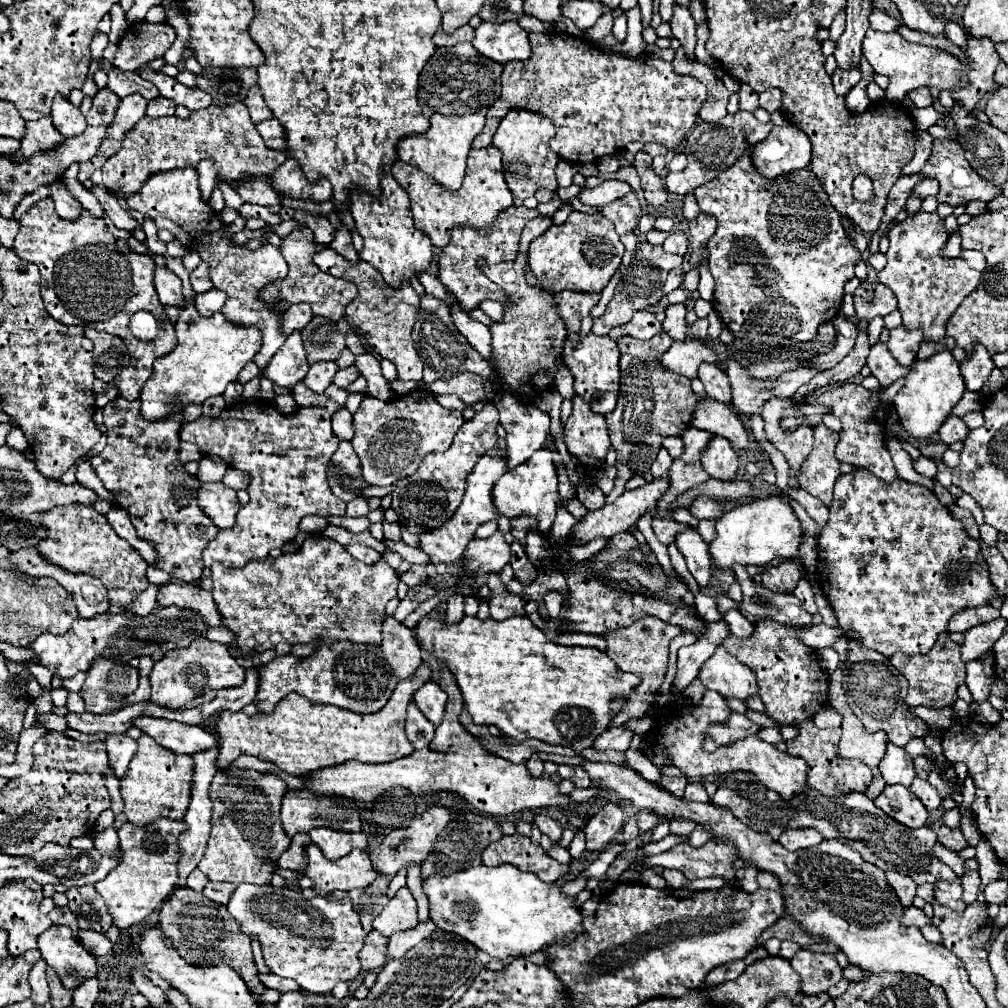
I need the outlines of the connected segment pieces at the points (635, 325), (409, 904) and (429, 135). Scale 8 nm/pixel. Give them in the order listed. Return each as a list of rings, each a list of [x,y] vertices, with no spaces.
[[[638,311],[638,313],[630,319],[630,323],[626,323],[626,325],[622,325],[622,327],[614,327],[614,329],[610,331],[610,337],[616,341],[616,339],[624,333],[624,335],[632,335],[632,337],[636,337],[636,339],[648,341],[648,339],[652,339],[656,333],[660,333],[660,329],[662,329],[662,323],[656,319],[654,313],[650,313],[650,311]]]
[[[402,887],[396,893],[396,897],[388,901],[388,905],[380,911],[380,915],[376,915],[372,925],[386,937],[390,937],[396,931],[408,931],[418,925],[416,901],[408,887]]]
[[[470,43],[440,47],[420,73],[418,103],[430,117],[430,129],[422,135],[404,137],[398,143],[398,157],[438,181],[444,189],[458,191],[464,179],[466,157],[474,137],[484,127],[488,107],[500,97],[502,65],[482,57]]]

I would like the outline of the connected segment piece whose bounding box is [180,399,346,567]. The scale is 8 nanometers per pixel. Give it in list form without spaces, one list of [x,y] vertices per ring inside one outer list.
[[[329,399],[323,407],[299,407],[296,413],[284,414],[276,407],[246,401],[226,407],[218,419],[200,417],[182,427],[182,441],[194,443],[202,455],[216,455],[250,475],[250,503],[238,511],[232,529],[220,529],[216,539],[208,543],[204,549],[206,567],[212,563],[244,567],[248,561],[266,559],[272,549],[298,535],[298,523],[304,515],[344,515],[346,503],[328,485],[328,461],[338,449],[338,437],[330,422],[340,407]]]

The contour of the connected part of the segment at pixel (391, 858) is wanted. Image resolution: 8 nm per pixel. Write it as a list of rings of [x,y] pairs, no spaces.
[[[432,807],[432,809],[424,811],[420,817],[416,817],[410,827],[390,831],[384,837],[384,841],[370,853],[372,865],[376,867],[378,875],[384,875],[384,877],[392,879],[398,873],[398,869],[408,869],[412,863],[422,865],[424,857],[428,857],[428,853],[432,851],[432,845],[434,845],[436,837],[440,835],[440,831],[446,827],[448,821],[450,821],[448,809],[444,809],[444,807]]]

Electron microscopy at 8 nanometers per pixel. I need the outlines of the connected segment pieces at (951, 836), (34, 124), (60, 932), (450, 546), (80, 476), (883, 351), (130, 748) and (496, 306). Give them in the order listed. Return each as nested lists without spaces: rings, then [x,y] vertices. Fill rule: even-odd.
[[[936,821],[934,825],[932,825],[932,829],[936,831],[936,835],[938,835],[938,841],[942,843],[942,845],[946,845],[948,849],[952,849],[952,851],[958,851],[958,849],[964,849],[966,847],[966,841],[964,841],[964,835],[962,835],[962,831],[960,829],[948,829],[942,821]]]
[[[42,117],[36,121],[26,121],[26,133],[20,139],[22,145],[22,155],[28,159],[38,151],[46,151],[56,147],[58,143],[62,143],[64,137],[60,137],[60,133],[56,131],[56,127],[52,125],[52,117]]]
[[[52,925],[38,937],[38,949],[46,963],[56,969],[62,985],[70,991],[78,989],[86,979],[98,975],[98,963],[80,941],[74,939],[72,929],[64,925]]]
[[[499,438],[499,448],[502,451],[500,455],[487,455],[480,457],[480,461],[476,463],[476,467],[472,469],[472,473],[468,475],[468,481],[466,481],[466,495],[460,503],[460,507],[456,509],[456,513],[452,515],[450,521],[446,521],[442,527],[434,529],[434,531],[428,531],[428,533],[422,533],[420,535],[420,549],[426,551],[430,555],[430,561],[432,563],[446,563],[446,565],[464,565],[466,557],[466,545],[474,539],[474,533],[476,533],[476,527],[480,523],[486,523],[486,521],[498,521],[500,519],[500,513],[496,513],[496,505],[492,505],[492,485],[496,485],[496,481],[510,471],[508,467],[508,459],[504,457],[505,452],[505,440]]]
[[[88,461],[80,463],[78,465],[78,471],[76,471],[76,479],[84,485],[84,487],[90,487],[90,489],[96,489],[98,497],[107,500],[110,503],[115,503],[115,497],[104,488],[104,485],[98,476],[96,471],[92,469],[92,465]]]
[[[884,343],[872,345],[866,365],[870,367],[872,375],[884,387],[888,387],[890,383],[894,383],[896,379],[900,379],[900,377],[904,377],[908,373],[908,367],[902,367],[900,363],[896,363],[896,359],[890,355],[890,351],[886,349]]]
[[[108,735],[106,751],[108,751],[110,767],[114,769],[114,775],[118,779],[122,779],[126,775],[126,771],[128,771],[130,759],[136,753],[136,741],[130,739],[128,735]]]
[[[484,299],[480,303],[480,309],[492,319],[492,321],[500,321],[502,315],[504,315],[504,307],[498,303],[498,301],[490,301],[490,299]]]

